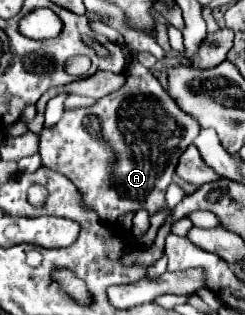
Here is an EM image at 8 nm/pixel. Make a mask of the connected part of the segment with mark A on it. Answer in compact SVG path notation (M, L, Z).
M136 63L126 71L124 87L98 99L92 107L64 111L62 119L54 127L40 131L40 157L44 167L66 175L76 185L84 209L92 209L102 219L114 223L124 213L146 209L154 215L166 209L164 193L172 183L178 157L192 145L198 131L198 123L194 123L194 119L190 119L190 115L186 115L186 111L182 111L170 95L166 95L166 89L150 73L150 69Z

